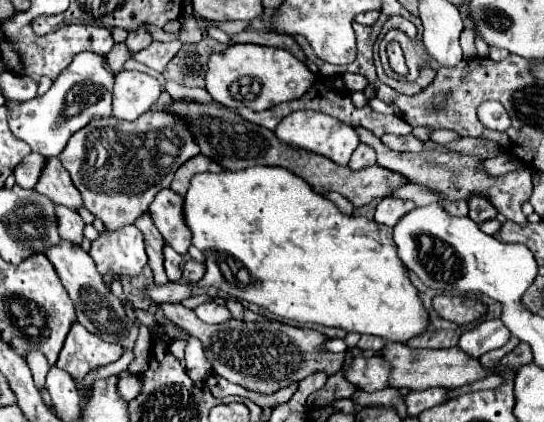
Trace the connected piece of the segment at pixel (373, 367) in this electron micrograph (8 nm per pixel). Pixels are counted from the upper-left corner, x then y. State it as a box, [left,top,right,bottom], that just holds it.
[343,353,389,393]

